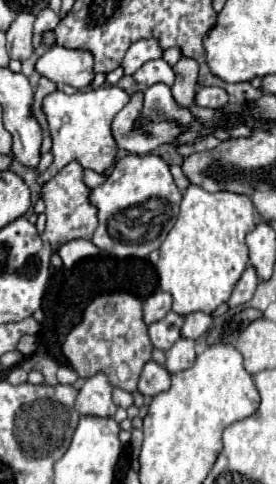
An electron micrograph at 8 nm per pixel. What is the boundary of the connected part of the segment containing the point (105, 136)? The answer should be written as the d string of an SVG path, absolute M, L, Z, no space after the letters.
M117 85L89 89L89 91L77 91L73 95L67 95L63 91L53 91L43 99L43 111L47 115L49 131L53 137L53 155L55 161L43 175L37 177L39 185L45 185L51 177L57 175L61 167L65 167L71 161L79 161L83 169L93 169L97 173L105 173L115 163L117 155L117 143L111 133L111 121L113 117L129 103L131 95L123 91Z

